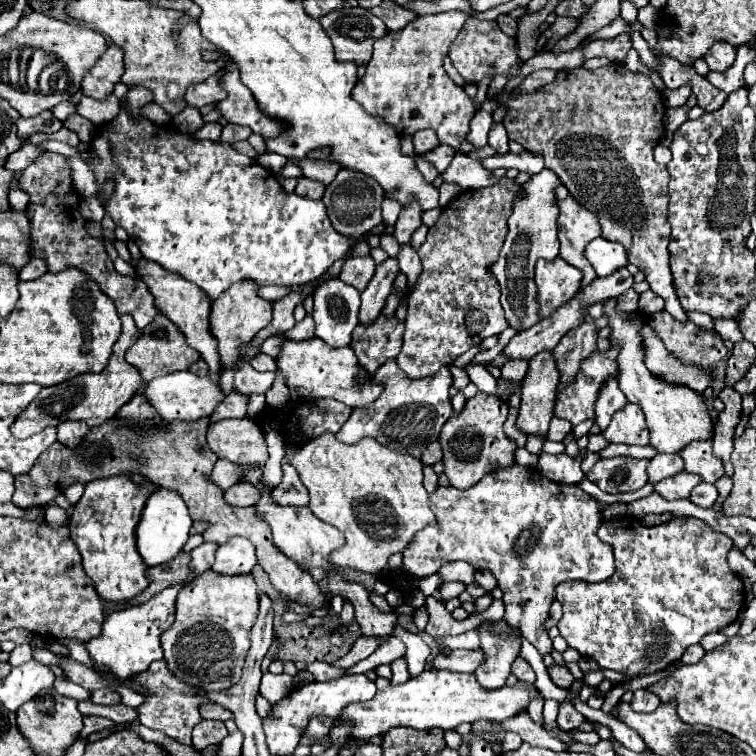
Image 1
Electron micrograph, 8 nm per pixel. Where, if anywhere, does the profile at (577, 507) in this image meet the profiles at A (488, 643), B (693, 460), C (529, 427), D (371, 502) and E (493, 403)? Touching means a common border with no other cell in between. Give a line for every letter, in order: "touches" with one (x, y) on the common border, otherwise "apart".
A: touches (513, 626)
B: apart
C: apart
D: touches (426, 525)
E: touches (481, 479)

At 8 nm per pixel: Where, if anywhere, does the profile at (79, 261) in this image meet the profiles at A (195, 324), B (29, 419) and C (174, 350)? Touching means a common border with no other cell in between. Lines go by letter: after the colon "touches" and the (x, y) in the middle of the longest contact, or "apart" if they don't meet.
A: touches (151, 294)
B: touches (132, 318)
C: touches (150, 321)

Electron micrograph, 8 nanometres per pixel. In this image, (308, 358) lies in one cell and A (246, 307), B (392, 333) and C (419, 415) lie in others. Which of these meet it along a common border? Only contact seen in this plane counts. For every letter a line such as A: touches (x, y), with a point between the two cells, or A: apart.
A: apart
B: touches (354, 354)
C: touches (374, 399)

